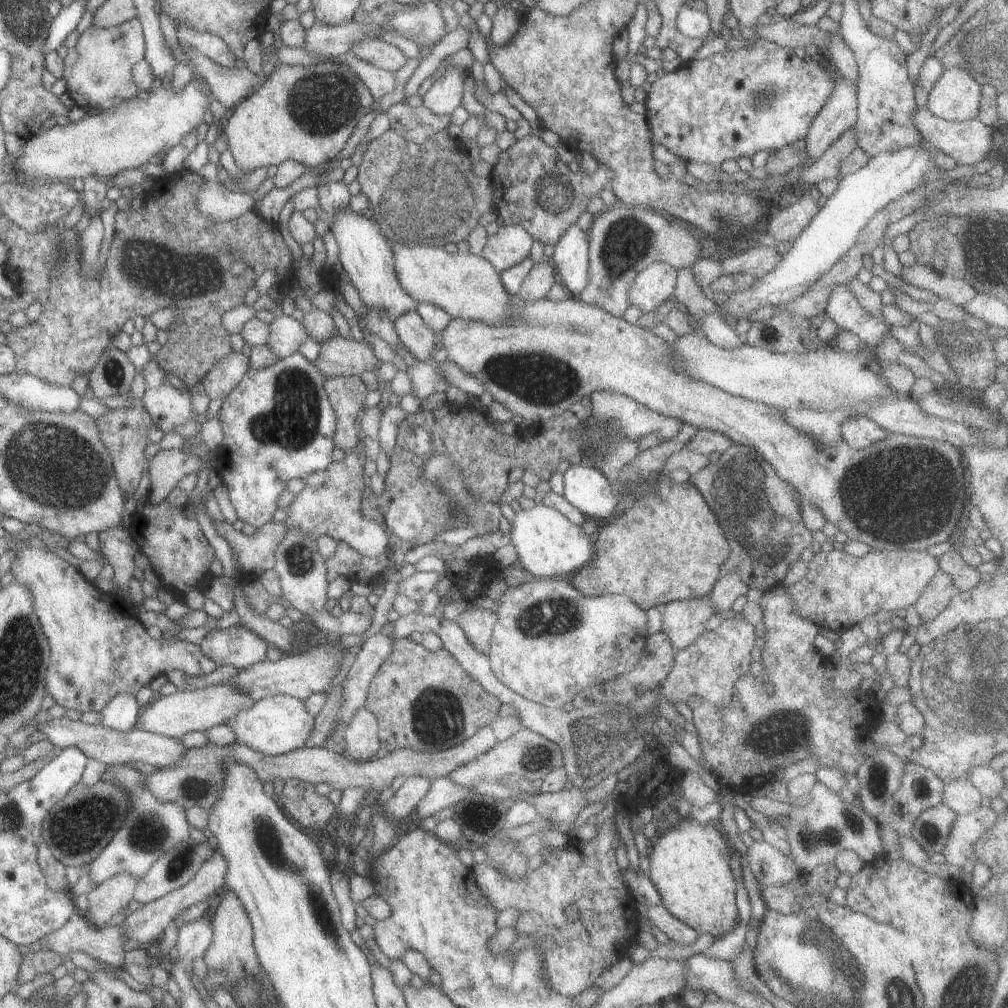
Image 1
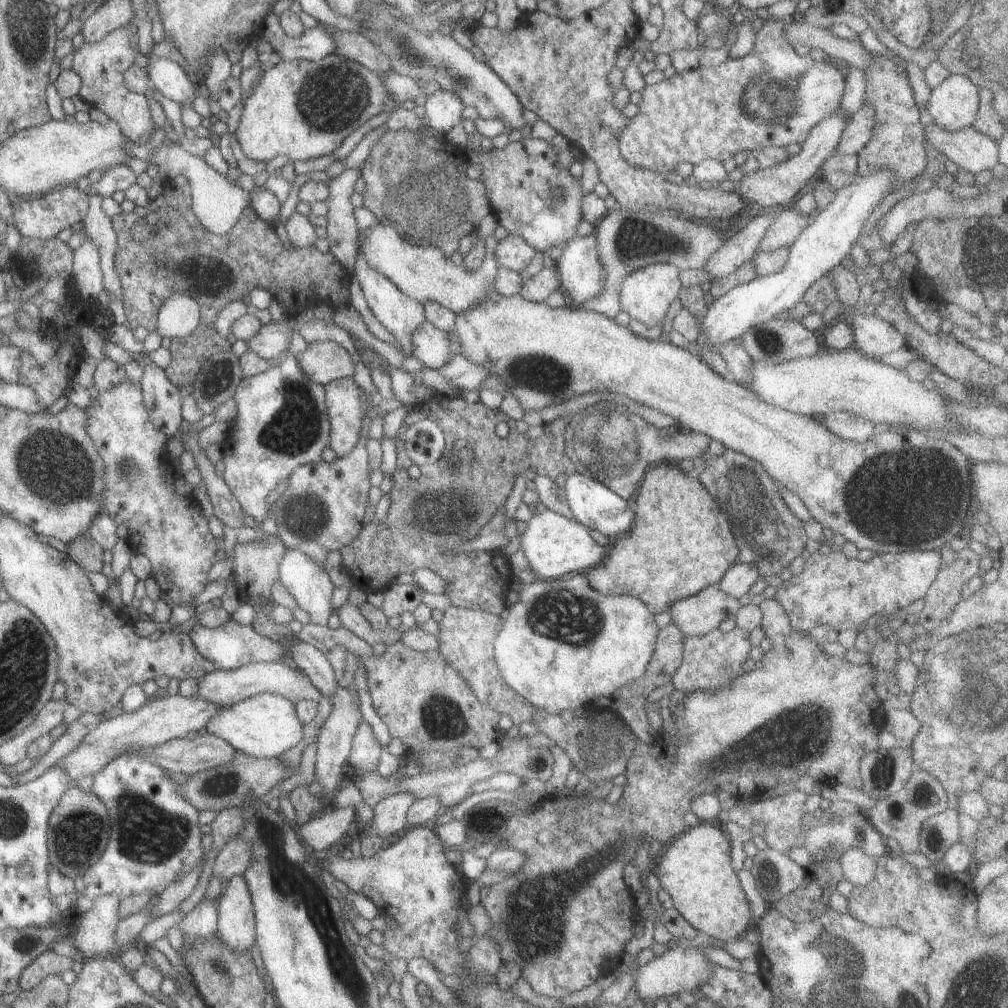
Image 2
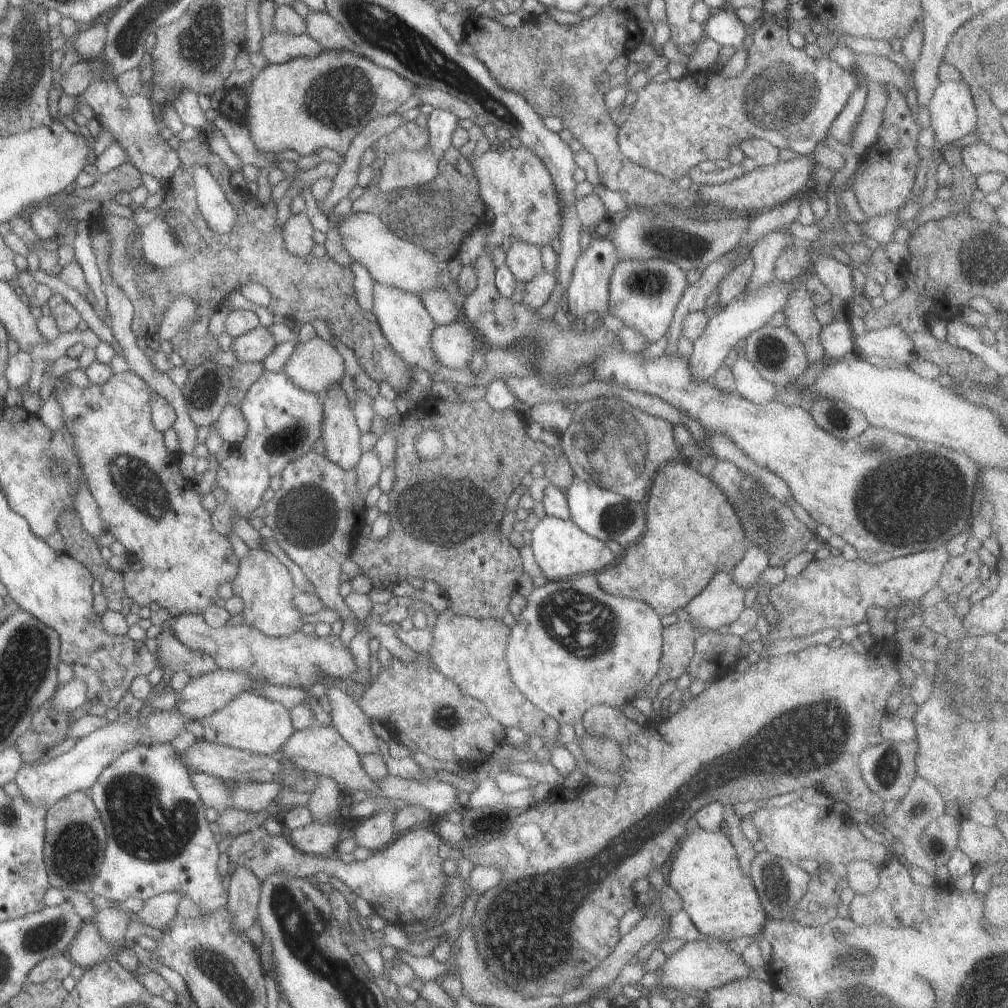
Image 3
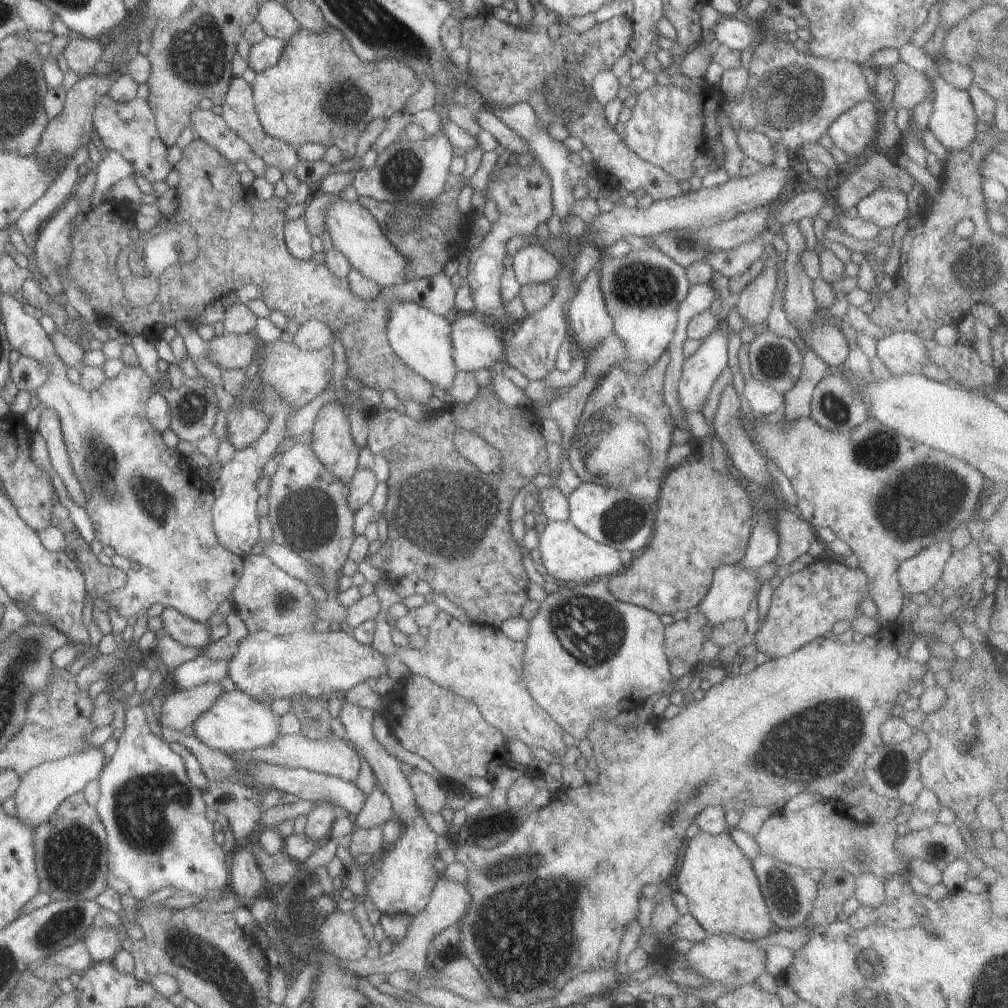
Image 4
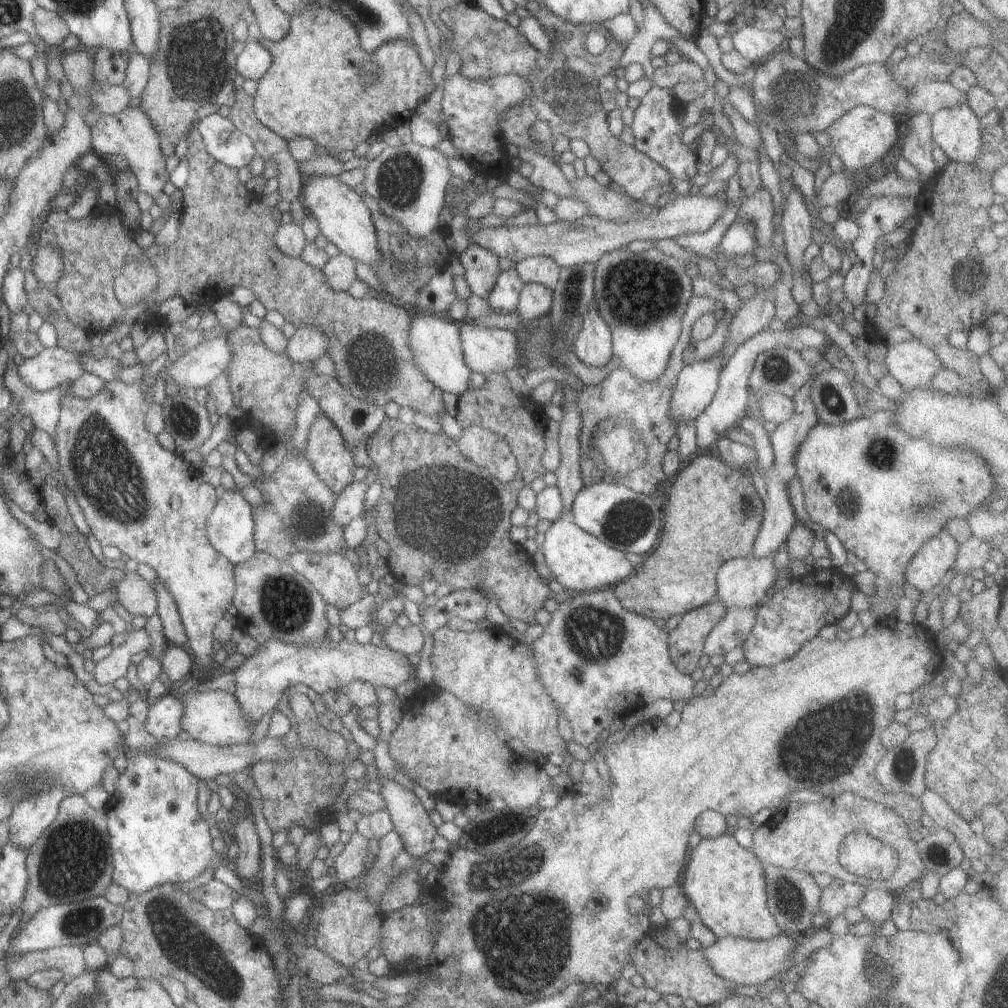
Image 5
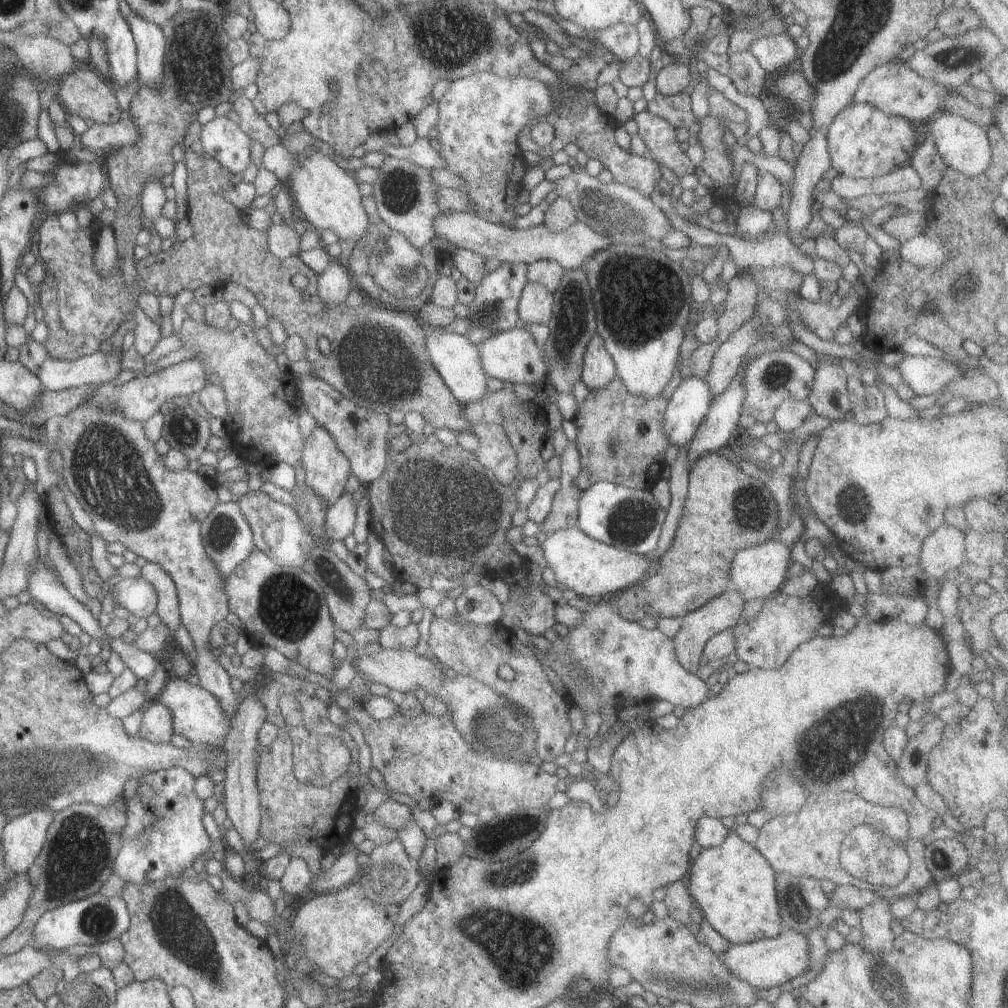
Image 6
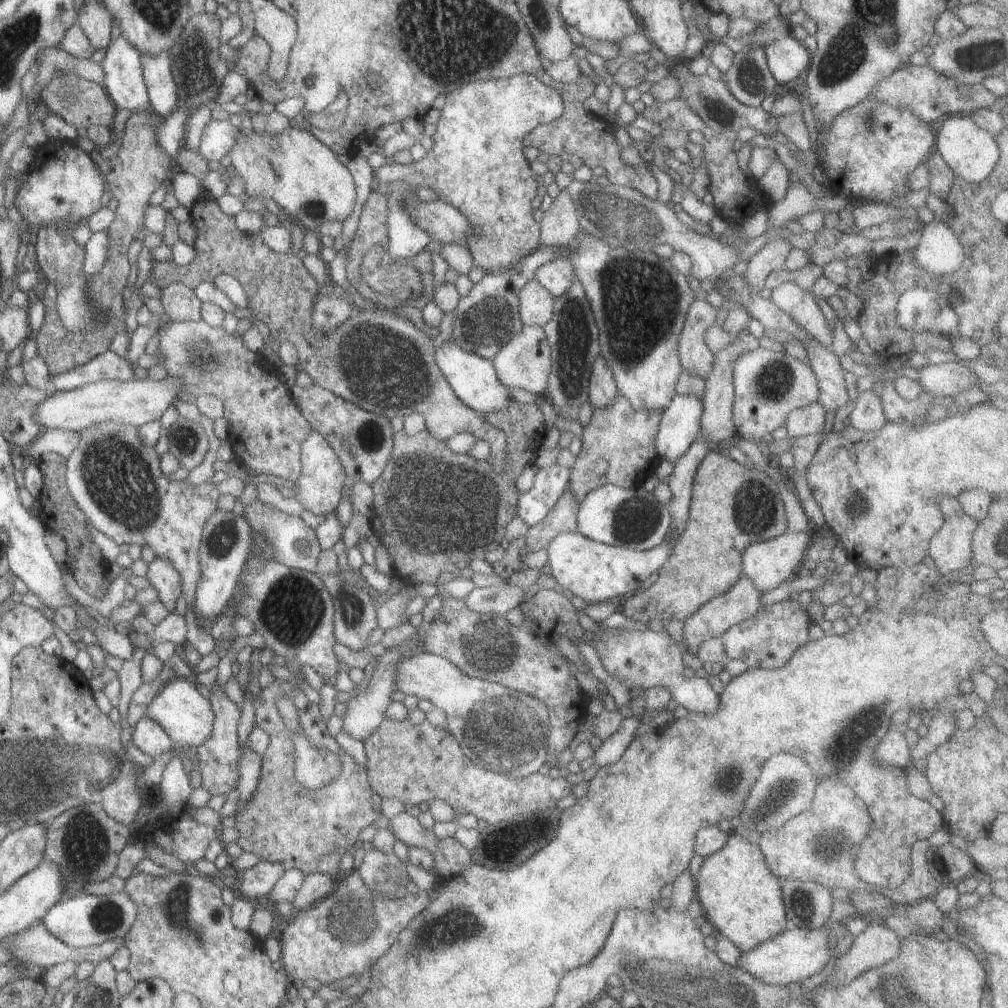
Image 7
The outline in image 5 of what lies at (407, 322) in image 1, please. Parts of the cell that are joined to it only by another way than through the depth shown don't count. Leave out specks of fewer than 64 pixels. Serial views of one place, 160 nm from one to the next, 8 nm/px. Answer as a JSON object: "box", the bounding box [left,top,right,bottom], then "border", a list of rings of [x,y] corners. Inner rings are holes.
{"box":[458,320,520,373],"border":[[[468,320],[458,322],[458,332],[462,358],[471,373],[504,373],[508,369],[518,369],[516,352],[520,339],[499,325],[488,328],[475,326]]]}

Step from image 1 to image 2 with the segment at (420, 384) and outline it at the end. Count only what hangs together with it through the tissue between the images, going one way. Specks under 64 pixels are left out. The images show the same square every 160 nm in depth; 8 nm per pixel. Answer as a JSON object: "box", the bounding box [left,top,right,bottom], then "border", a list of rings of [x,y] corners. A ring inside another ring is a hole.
{"box":[437,353,491,391],"border":[[[461,353],[453,355],[437,372],[444,378],[444,382],[460,391],[479,390],[482,381],[491,375],[487,367],[470,363]]]}

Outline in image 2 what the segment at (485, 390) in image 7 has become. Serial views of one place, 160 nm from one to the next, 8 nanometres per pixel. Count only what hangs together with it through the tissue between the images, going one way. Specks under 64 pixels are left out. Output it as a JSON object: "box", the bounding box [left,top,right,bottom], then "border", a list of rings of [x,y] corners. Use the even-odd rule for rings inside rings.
{"box":[352,245,425,357],"border":[[[358,245],[356,250],[356,259],[354,265],[352,266],[352,276],[357,279],[357,282],[360,286],[360,291],[363,293],[367,306],[373,313],[375,320],[377,320],[377,322],[379,322],[379,324],[383,326],[383,328],[385,328],[385,330],[387,330],[387,332],[389,332],[393,338],[395,338],[395,342],[398,344],[398,350],[401,352],[401,354],[404,357],[409,357],[412,349],[410,334],[415,330],[415,328],[417,328],[417,326],[425,321],[422,303],[418,303],[416,300],[406,297],[387,277],[384,277],[376,270],[368,267],[365,259],[363,258],[363,255],[358,250]]]}

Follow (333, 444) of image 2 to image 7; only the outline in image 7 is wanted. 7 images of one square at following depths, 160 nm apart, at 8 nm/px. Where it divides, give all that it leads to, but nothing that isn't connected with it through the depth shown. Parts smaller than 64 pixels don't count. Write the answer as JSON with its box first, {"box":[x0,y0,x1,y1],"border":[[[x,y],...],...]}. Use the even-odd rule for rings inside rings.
{"box":[287,431,347,516],"border":[[[311,431],[300,446],[300,473],[293,482],[288,485],[287,494],[301,504],[301,506],[316,516],[331,513],[342,497],[342,486],[347,482],[340,460],[328,445],[328,442],[316,432]]]}

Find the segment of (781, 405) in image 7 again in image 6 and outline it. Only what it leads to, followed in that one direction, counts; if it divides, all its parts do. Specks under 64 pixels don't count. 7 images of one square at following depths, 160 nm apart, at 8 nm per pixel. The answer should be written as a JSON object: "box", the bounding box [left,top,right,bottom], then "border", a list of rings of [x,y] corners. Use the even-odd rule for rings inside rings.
{"box":[738,348,814,430],"border":[[[788,348],[774,349],[763,352],[753,358],[745,366],[743,373],[743,404],[739,412],[738,426],[743,430],[757,424],[757,422],[771,422],[775,406],[784,399],[804,401],[809,395],[814,378],[814,367]]]}

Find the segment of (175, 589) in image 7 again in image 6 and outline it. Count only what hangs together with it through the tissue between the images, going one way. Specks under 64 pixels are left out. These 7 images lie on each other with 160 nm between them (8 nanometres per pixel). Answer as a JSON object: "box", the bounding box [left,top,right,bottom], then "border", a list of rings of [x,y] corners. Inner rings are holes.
{"box":[140,561,179,632],"border":[[[147,561],[140,568],[140,576],[151,583],[156,594],[156,607],[154,613],[160,622],[168,626],[172,632],[179,626],[177,593],[171,577],[155,563]]]}

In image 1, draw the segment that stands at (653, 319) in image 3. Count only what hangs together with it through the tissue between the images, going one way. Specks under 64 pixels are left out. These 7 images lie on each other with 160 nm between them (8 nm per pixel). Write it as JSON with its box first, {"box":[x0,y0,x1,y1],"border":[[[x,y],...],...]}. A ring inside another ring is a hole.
{"box":[627,261,676,315],"border":[[[653,261],[640,270],[631,281],[627,291],[628,304],[638,309],[641,315],[654,311],[673,294],[676,281],[676,268],[663,261]]]}

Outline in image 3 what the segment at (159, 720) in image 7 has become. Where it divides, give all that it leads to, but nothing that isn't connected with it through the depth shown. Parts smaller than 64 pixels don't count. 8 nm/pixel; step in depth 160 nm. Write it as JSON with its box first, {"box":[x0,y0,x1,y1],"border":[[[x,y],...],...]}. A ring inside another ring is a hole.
{"box":[200,691,291,756],"border":[[[243,691],[235,695],[219,710],[204,716],[200,720],[201,739],[210,743],[219,743],[226,747],[252,752],[258,755],[275,756],[276,750],[291,736],[288,708],[278,702]]]}

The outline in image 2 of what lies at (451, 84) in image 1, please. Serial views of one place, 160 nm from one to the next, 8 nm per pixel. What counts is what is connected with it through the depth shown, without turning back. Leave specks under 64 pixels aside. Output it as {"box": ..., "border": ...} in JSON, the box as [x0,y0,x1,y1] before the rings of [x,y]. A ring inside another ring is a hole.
{"box":[423,87,461,137],"border":[[[441,87],[433,94],[426,95],[423,106],[425,126],[440,133],[441,137],[461,120],[461,101],[455,94]]]}

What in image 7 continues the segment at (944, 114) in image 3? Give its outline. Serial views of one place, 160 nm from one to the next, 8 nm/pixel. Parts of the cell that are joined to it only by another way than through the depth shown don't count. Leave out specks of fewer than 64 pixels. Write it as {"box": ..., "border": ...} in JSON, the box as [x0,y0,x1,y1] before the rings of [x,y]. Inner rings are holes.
{"box":[934,115,999,183],"border":[[[949,115],[934,125],[934,150],[943,159],[943,162],[960,176],[966,183],[975,183],[985,180],[999,154],[995,139],[983,129],[980,129],[971,117],[965,115]]]}

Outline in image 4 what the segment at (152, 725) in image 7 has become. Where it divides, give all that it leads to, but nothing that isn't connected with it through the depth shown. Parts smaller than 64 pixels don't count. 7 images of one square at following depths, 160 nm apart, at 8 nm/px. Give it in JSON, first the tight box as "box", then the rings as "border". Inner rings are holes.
{"box":[158,681,219,731],"border":[[[218,681],[204,682],[188,689],[165,694],[158,708],[158,722],[173,731],[181,731],[219,698]]]}

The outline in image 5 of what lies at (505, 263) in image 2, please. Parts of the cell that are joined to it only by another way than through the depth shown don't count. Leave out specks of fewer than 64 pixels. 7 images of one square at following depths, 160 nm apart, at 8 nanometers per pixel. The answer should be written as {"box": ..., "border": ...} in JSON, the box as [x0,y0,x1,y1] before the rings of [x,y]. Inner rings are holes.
{"box":[513,255,560,289],"border":[[[537,255],[518,260],[513,268],[523,284],[537,283],[550,289],[555,286],[560,271],[552,258]]]}

